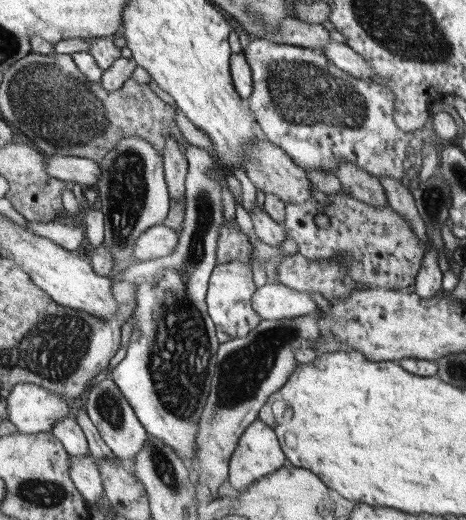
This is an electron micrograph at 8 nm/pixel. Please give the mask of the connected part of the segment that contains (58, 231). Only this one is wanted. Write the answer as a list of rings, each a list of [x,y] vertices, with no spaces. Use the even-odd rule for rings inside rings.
[[[27,222],[25,226],[29,232],[37,234],[37,236],[45,236],[47,240],[59,244],[61,248],[75,252],[79,250],[79,244],[83,240],[85,234],[85,226],[65,226],[61,222]]]

